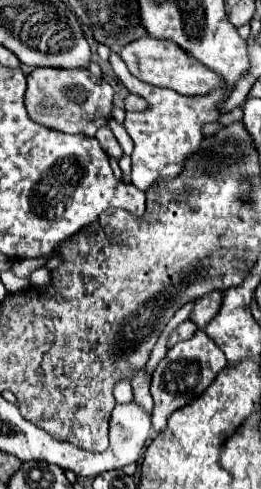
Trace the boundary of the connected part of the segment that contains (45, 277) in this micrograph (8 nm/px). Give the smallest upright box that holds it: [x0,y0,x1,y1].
[30,268,52,287]

